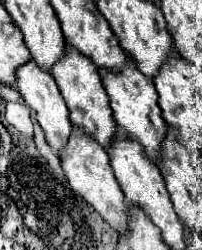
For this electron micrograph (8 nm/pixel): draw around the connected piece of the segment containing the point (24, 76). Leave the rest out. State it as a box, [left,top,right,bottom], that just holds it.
[16,59,72,153]

